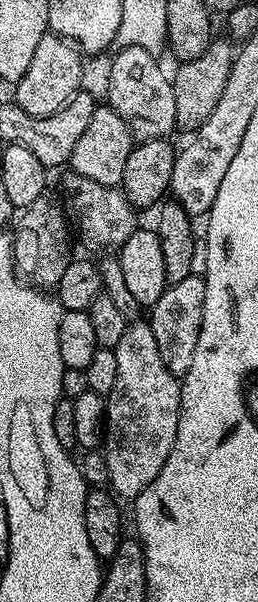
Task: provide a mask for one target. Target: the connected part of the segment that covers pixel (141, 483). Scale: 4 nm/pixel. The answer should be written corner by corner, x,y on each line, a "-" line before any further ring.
141,320
125,325
122,340
118,340
115,349
118,356
118,381
106,395
106,421
104,423
104,441
102,453
108,469
107,485
113,494
121,499
135,500
162,472
162,464
166,464
166,456
170,456
170,448
174,448
174,440
178,432
180,419
180,383
181,379
166,368
162,360
162,352
158,352
158,343
154,341
154,332
147,321

